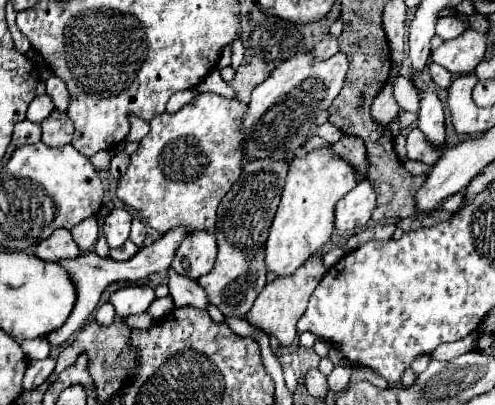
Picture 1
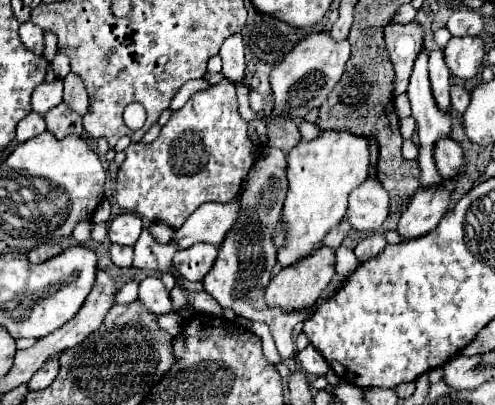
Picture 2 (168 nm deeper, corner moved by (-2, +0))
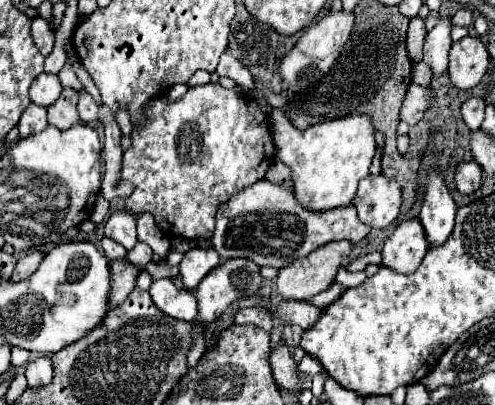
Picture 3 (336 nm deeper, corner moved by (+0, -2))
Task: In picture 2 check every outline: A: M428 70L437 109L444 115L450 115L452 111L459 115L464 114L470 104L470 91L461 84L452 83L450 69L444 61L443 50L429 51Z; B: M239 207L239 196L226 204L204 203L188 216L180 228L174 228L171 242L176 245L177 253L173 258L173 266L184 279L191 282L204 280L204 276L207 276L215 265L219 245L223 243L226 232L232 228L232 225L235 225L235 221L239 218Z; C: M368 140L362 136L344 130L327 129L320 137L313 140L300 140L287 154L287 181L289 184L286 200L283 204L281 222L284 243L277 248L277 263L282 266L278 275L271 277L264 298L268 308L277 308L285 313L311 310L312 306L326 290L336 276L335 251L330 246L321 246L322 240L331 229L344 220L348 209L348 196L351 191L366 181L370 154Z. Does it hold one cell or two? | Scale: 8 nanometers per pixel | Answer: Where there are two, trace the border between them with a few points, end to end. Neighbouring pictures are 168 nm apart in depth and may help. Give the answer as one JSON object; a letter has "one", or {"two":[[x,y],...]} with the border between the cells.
{"A":{"two":[[452,83],[449,86],[448,92],[450,108],[452,110]]},"B":{"two":[[218,246],[207,242],[199,242],[177,251]]},"C":{"two":[[320,245],[299,261],[283,268]]}}

